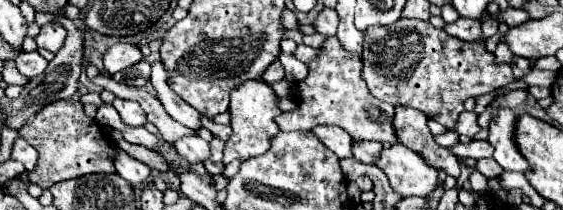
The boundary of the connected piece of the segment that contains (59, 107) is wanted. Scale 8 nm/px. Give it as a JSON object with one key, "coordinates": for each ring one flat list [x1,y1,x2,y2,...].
{"coordinates":[[59,99,55,103,45,105,39,115,35,115,33,121,27,121,19,135,27,139,39,153,37,165,31,173,27,173,27,179,41,189,49,189,51,185,91,173,115,173,115,147,105,139,103,127,89,119,83,113,83,105,71,99]]}

